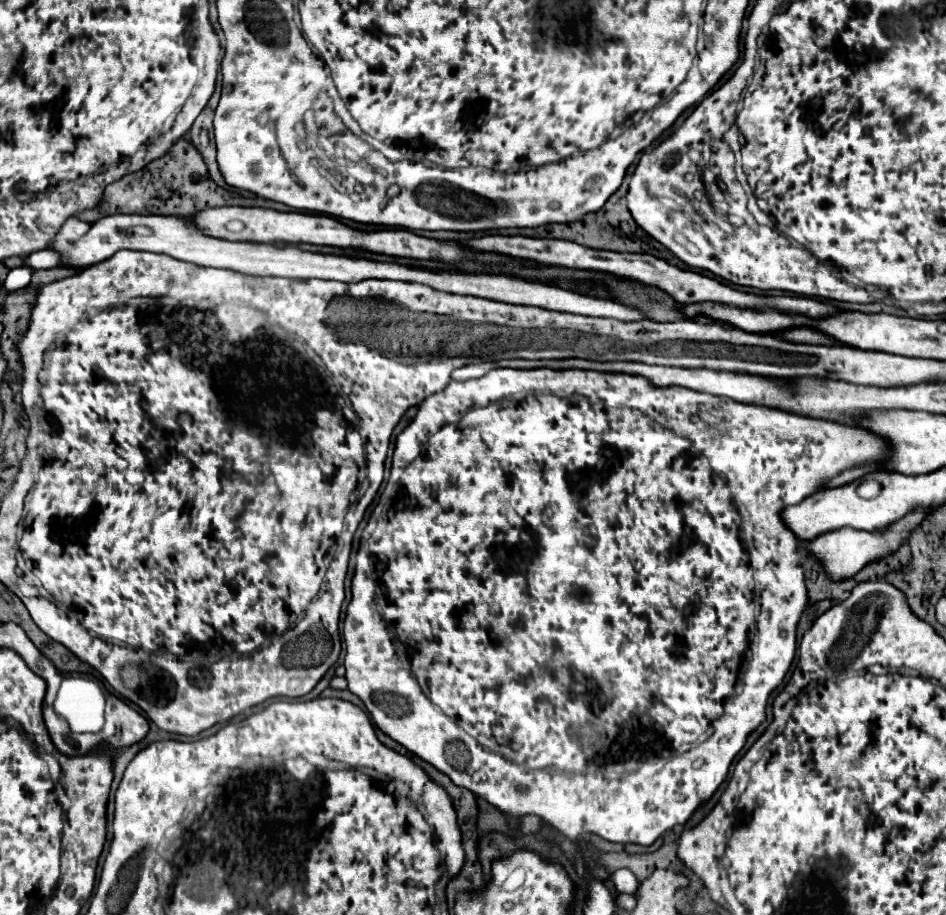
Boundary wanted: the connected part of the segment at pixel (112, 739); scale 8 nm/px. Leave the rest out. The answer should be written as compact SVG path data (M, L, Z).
M112 695L106 697L106 723L100 731L100 739L114 749L124 749L142 741L148 733L148 721L126 701Z

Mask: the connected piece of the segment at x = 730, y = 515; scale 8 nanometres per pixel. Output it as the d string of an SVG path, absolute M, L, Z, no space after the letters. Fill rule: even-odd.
M492 369L480 379L470 379L464 383L450 381L444 391L434 393L422 401L414 421L398 435L392 471L404 471L400 475L394 475L380 495L380 501L376 505L380 507L380 519L376 521L376 529L368 539L370 551L366 551L366 543L362 543L356 555L356 571L351 586L352 599L344 621L344 665L348 689L360 697L382 733L392 737L410 753L418 755L422 761L446 773L458 787L464 787L494 805L512 823L512 833L518 831L518 823L524 815L536 815L572 841L576 841L582 833L594 833L612 843L636 843L648 847L664 831L668 831L668 827L688 823L694 811L714 795L714 791L726 779L730 763L744 747L748 735L756 731L758 725L766 719L768 697L782 683L794 659L796 625L808 603L802 567L806 561L806 553L800 551L800 541L782 523L780 511L786 505L800 503L804 497L818 491L826 479L836 477L846 469L866 465L870 461L880 463L886 455L886 439L858 427L804 417L782 409L736 403L732 399L702 395L682 387L660 389L650 385L650 381L646 381L644 377L636 375L582 369ZM704 407L710 409L708 421L700 419L698 409ZM740 517L744 547L738 537ZM386 629L388 635L392 635L392 643L396 643L396 655L402 653L400 661L408 661L408 669L404 669L402 663L386 663ZM720 695L724 695L724 699L732 695L732 699L728 699L728 707L732 707L732 711L724 707L724 715L680 713L680 707L684 705L722 705L718 703ZM580 701L586 705L588 715L580 711ZM718 715L720 727L714 727L712 735L704 739L700 747L692 747L686 753L664 749L656 754L656 737L666 737L664 723L676 723L680 739L692 739L692 735L702 737L712 727L712 721Z

